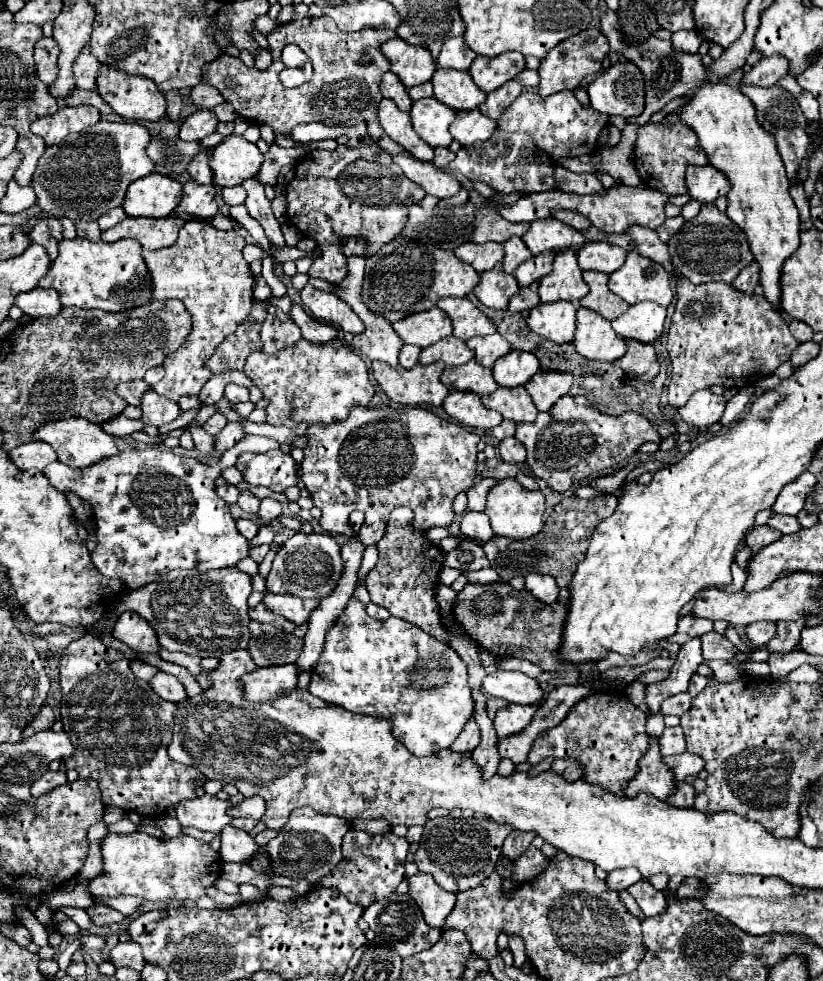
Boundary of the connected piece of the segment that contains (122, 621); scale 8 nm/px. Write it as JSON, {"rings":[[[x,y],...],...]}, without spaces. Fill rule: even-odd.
{"rings":[[[124,611],[118,617],[114,625],[114,637],[124,641],[138,653],[158,653],[158,641],[154,629],[148,625],[146,619],[142,619],[134,611]]]}

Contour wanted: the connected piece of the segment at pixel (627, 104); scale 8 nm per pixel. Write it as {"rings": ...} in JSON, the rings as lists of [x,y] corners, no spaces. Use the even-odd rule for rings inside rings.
{"rings":[[[632,61],[610,65],[586,87],[586,93],[598,113],[630,119],[644,111],[644,75]]]}

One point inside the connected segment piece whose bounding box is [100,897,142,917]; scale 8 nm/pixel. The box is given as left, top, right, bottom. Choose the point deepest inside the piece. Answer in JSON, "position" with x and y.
{"position":[126,905]}

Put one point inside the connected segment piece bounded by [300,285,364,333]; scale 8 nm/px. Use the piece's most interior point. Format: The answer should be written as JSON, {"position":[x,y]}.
{"position":[326,306]}

